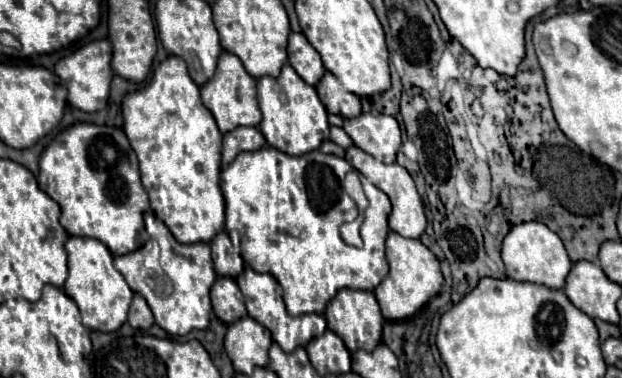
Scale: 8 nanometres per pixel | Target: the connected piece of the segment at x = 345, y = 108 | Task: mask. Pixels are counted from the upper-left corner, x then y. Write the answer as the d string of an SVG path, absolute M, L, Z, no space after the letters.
M325 73L315 89L319 93L321 103L325 105L325 109L329 113L335 113L335 115L339 115L343 119L361 115L361 101L359 101L359 97L349 93L349 91L345 91L331 73Z

